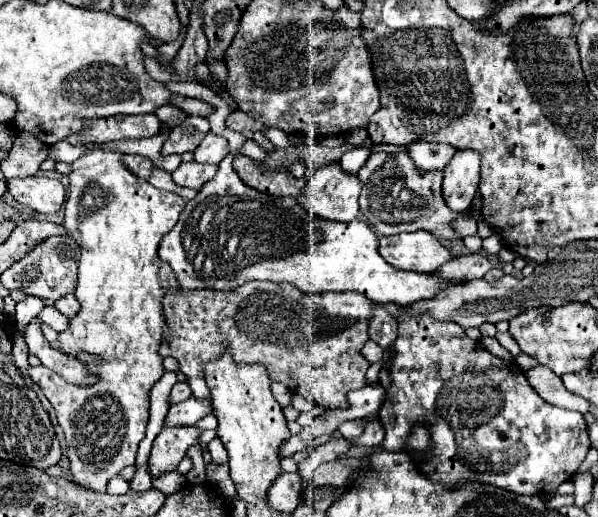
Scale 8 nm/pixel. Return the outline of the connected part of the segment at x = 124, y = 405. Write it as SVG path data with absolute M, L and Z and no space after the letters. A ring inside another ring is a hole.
M94 147L94 149L88 149L80 159L76 159L74 163L70 163L72 171L68 173L68 179L70 179L70 199L66 201L66 207L64 207L64 227L68 229L68 233L76 239L76 243L80 245L80 261L78 261L78 287L76 287L76 297L82 305L80 313L76 317L70 319L70 325L64 333L60 333L58 341L52 343L52 347L60 349L62 353L68 353L68 355L74 355L78 351L88 351L88 353L94 353L94 355L100 355L104 361L102 363L92 363L88 365L92 369L92 373L98 373L100 381L92 387L76 387L72 383L66 383L60 375L56 375L54 371L46 369L44 365L38 365L38 367L30 367L30 375L32 375L32 381L42 389L42 393L46 395L46 399L52 403L52 407L56 409L56 417L58 417L58 423L66 435L66 443L68 443L68 459L70 459L70 473L74 477L74 481L82 487L88 487L88 489L94 489L94 491L106 491L106 483L110 477L118 475L124 467L128 465L134 465L134 459L136 459L136 451L138 451L138 443L144 439L144 433L146 433L146 423L148 423L148 395L150 395L150 389L152 385L162 377L164 373L164 367L162 367L162 357L158 353L158 347L160 347L160 337L162 337L162 325L164 325L164 315L162 315L162 297L166 293L168 287L174 287L178 289L178 283L174 279L174 273L170 269L168 263L160 261L158 259L158 245L162 241L162 237L176 225L178 221L178 215L184 211L186 207L186 199L172 193L172 191L164 191L164 189L156 189L154 185L150 185L146 179L140 179L136 177L126 165L124 165L124 153L120 151L106 151L102 147Z

